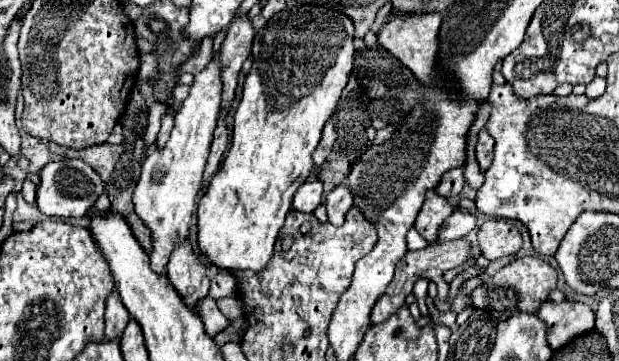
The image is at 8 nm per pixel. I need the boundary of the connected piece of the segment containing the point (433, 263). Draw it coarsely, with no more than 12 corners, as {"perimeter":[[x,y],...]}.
{"perimeter":[[464,238],[408,252],[394,284],[372,308],[372,324],[404,304],[416,280],[436,282],[468,260]]}

